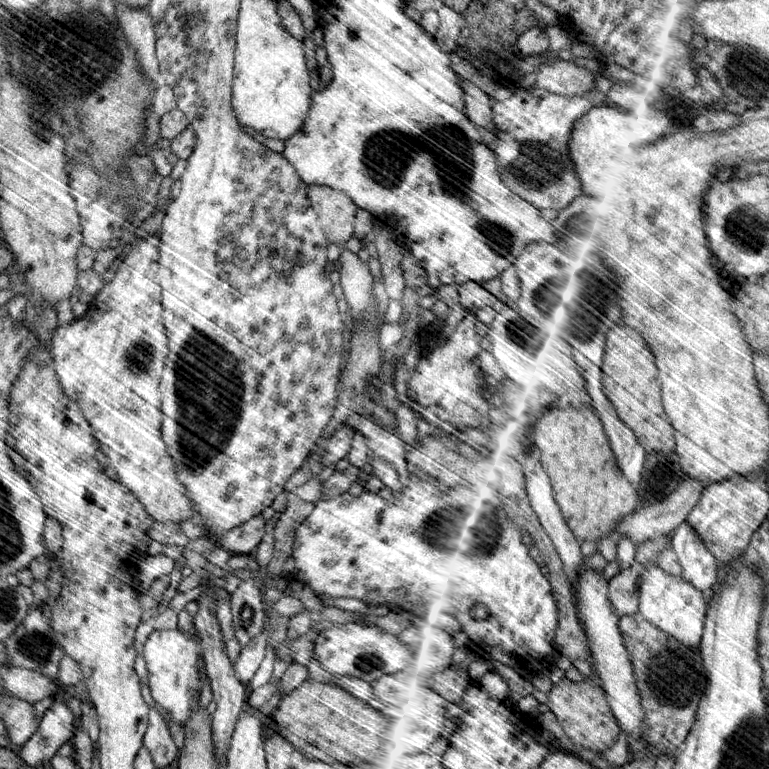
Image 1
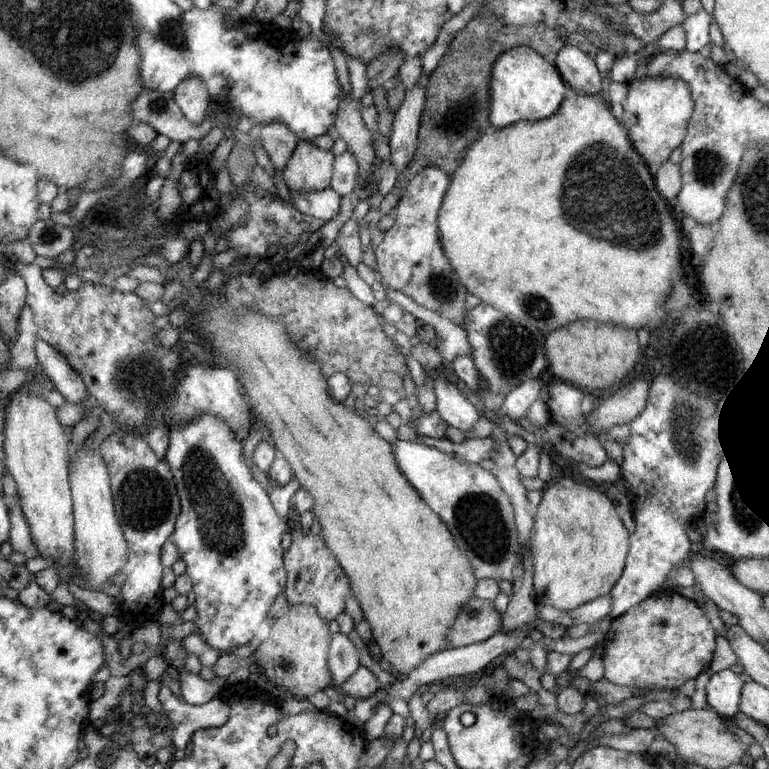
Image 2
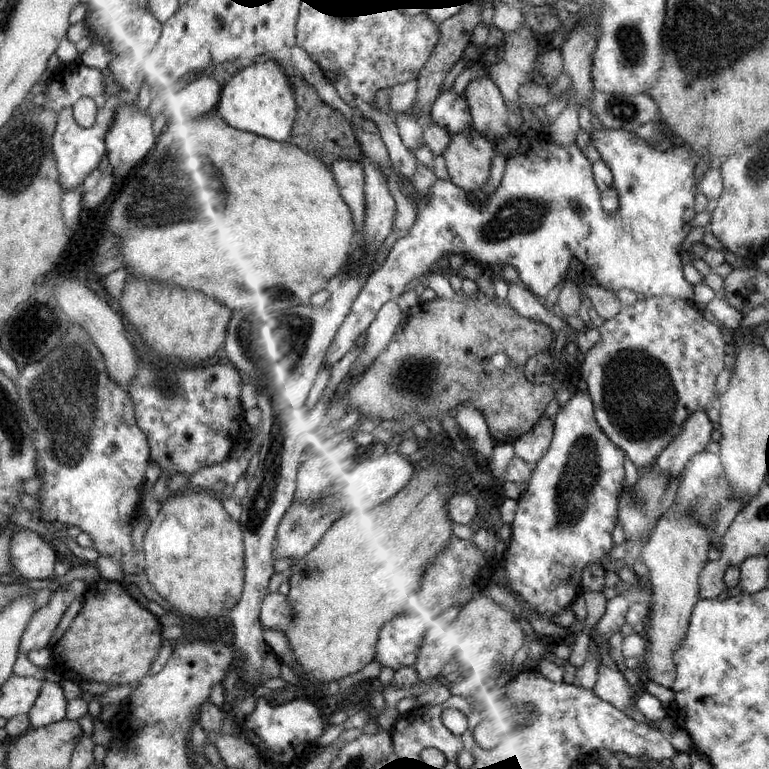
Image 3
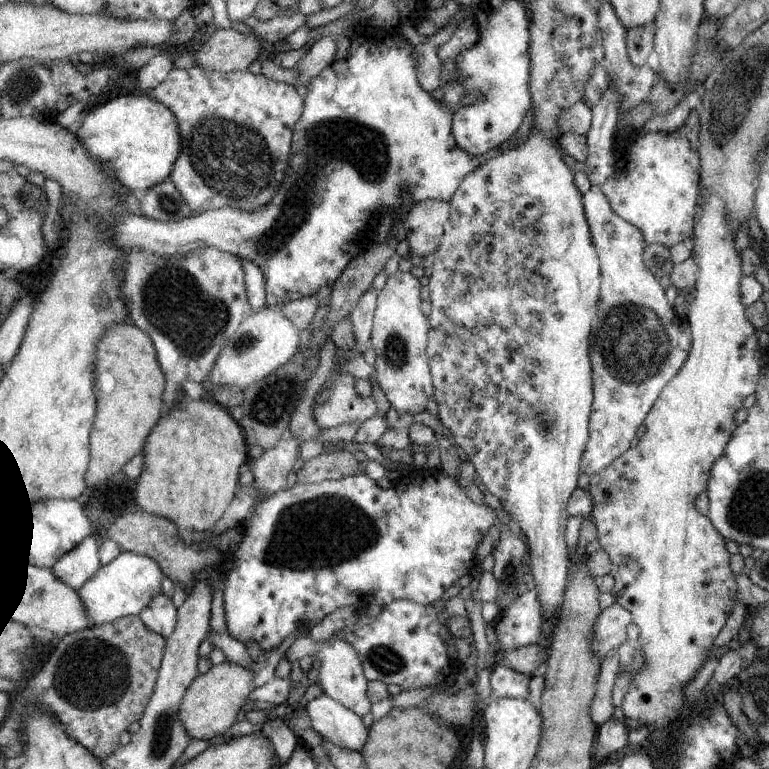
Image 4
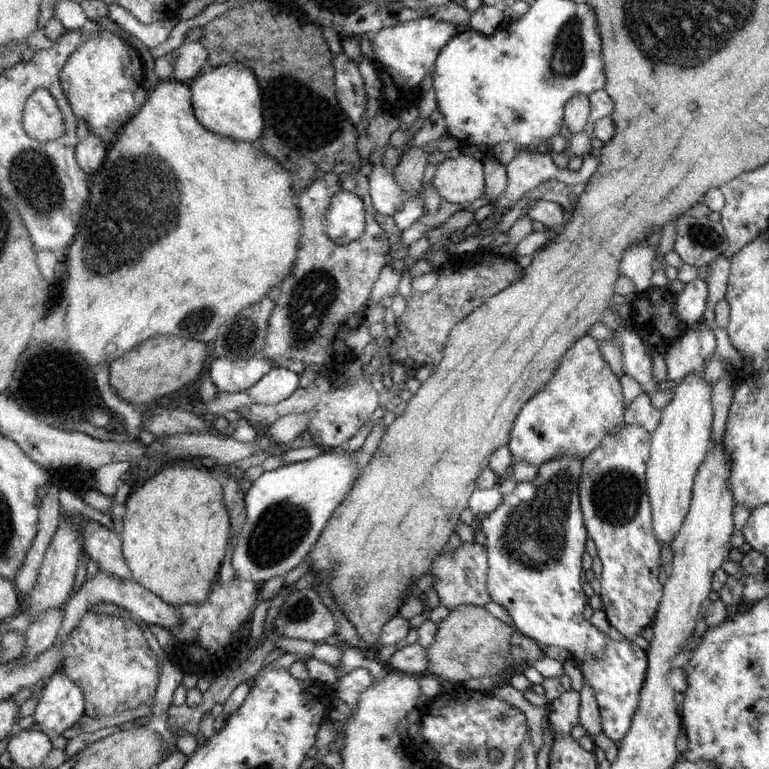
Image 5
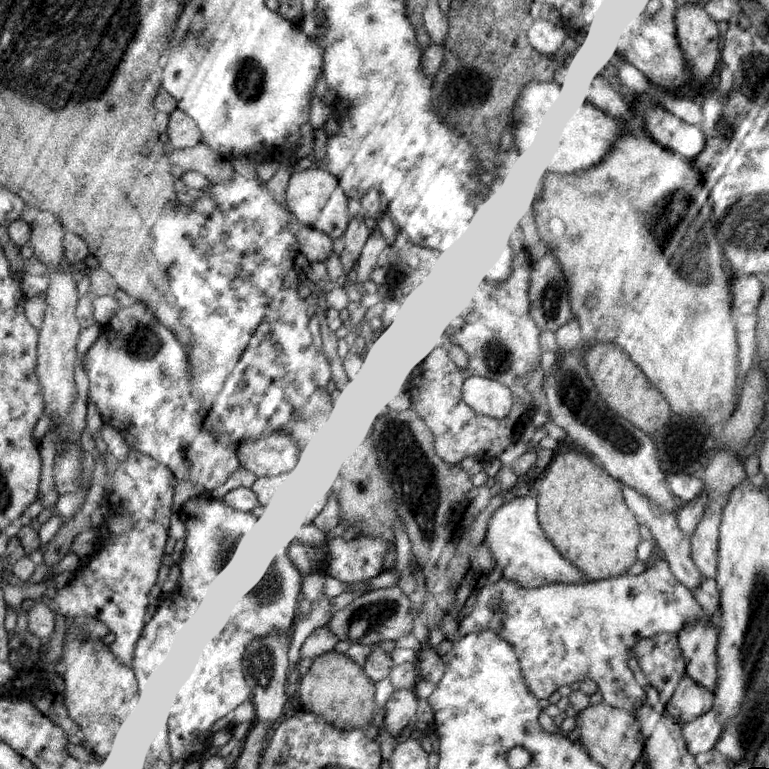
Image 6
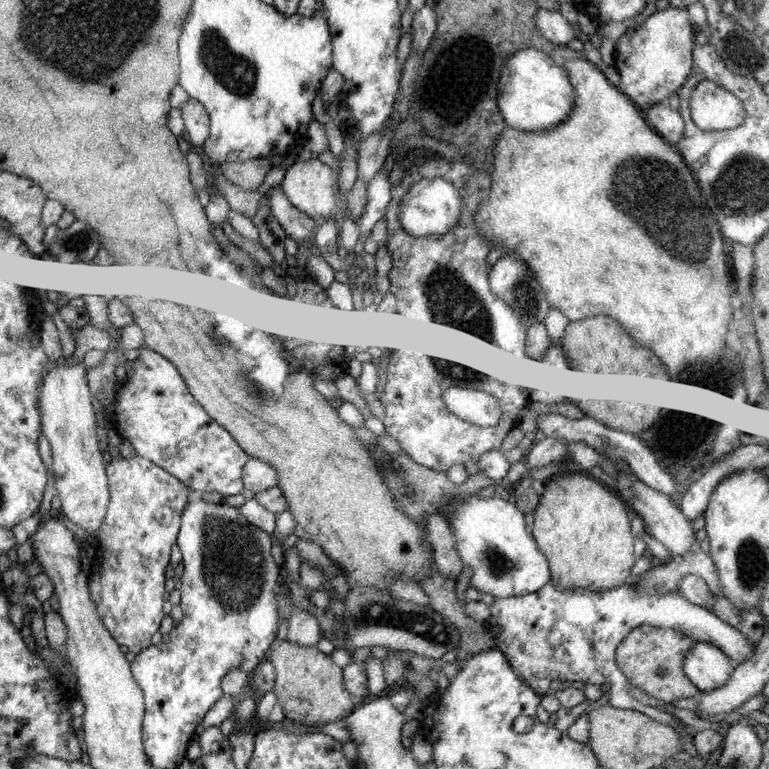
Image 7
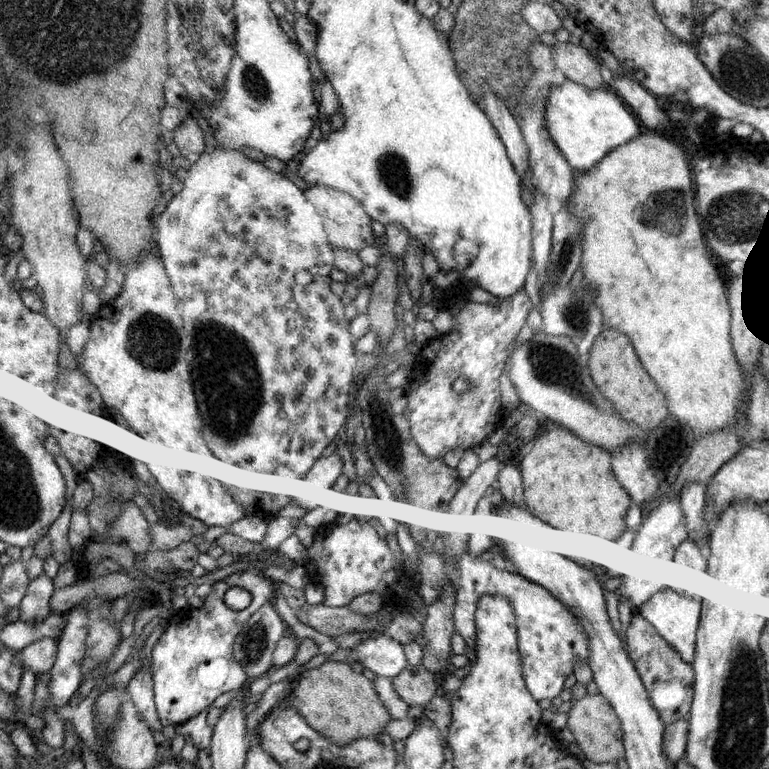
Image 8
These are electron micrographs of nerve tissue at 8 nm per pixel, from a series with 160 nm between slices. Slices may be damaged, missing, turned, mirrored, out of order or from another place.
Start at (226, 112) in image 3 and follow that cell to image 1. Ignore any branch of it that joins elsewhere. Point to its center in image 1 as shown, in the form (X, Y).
(606, 142)

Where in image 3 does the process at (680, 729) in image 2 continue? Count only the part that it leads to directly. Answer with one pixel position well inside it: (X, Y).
(39, 751)

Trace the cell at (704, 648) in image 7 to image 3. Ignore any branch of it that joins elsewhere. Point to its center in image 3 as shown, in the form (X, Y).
(50, 707)

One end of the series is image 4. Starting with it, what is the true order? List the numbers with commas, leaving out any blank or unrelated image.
4, 1, 8, 6, 7, 5, 2, 3

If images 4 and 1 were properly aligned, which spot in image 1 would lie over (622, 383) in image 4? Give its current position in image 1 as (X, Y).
(130, 395)

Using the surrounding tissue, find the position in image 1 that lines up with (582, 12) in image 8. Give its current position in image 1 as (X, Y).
(584, 37)

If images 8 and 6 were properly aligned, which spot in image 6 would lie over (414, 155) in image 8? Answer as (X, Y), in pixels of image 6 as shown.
(400, 153)

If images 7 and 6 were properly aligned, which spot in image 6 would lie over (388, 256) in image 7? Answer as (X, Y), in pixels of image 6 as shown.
(384, 259)

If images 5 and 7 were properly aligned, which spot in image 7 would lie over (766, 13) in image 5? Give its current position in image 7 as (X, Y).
(10, 7)

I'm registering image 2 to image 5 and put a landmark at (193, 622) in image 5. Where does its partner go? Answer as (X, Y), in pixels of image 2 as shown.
(567, 617)

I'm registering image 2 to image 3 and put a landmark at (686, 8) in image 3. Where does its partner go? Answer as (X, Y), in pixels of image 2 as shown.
(88, 14)

